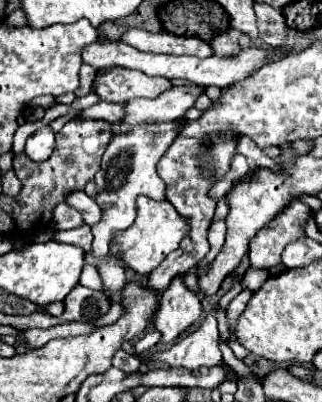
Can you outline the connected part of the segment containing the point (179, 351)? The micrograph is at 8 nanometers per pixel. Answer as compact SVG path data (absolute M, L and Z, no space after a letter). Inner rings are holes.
M206 315L202 319L202 325L190 333L186 339L178 341L166 351L156 352L143 357L137 354L132 342L125 342L122 349L128 354L143 360L164 360L170 367L186 367L186 369L200 369L206 365L220 365L222 353L218 347L218 329L216 329L216 317Z

